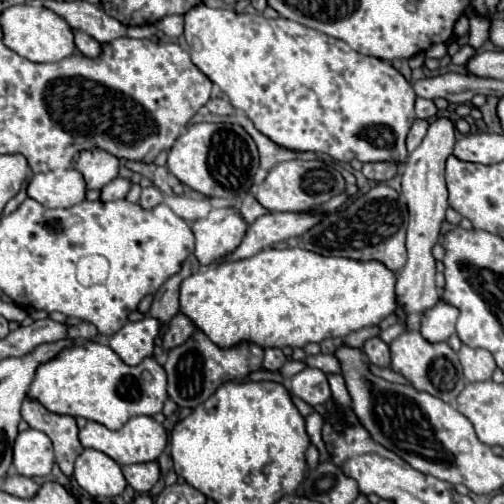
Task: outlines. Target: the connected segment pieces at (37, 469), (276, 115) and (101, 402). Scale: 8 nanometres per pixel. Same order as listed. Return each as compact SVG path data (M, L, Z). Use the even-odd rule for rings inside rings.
M19 432L13 446L13 466L21 476L47 476L53 468L53 444L45 432Z
M197 4L193 6L189 12L185 12L185 40L189 44L189 54L191 54L191 60L193 64L213 82L217 84L231 100L231 104L237 108L237 110L243 110L249 120L255 124L255 128L259 132L263 132L265 136L269 136L275 144L283 146L283 148L289 148L289 150L311 150L311 152L323 152L323 154L329 154L331 158L335 160L341 160L341 162L351 162L353 158L361 160L361 162L405 162L409 152L405 148L405 138L409 134L409 128L413 124L413 102L415 102L415 92L413 92L413 86L387 62L379 60L379 58L373 58L373 56L363 56L359 52L355 52L349 44L345 44L343 40L337 40L337 38L331 38L323 32L317 32L313 28L307 28L303 24L297 24L293 20L287 20L287 18L265 18L261 14L237 14L233 10L215 10L215 8L209 8L205 4Z
M79 340L73 348L61 350L53 360L41 364L29 388L29 396L37 398L49 412L83 416L109 430L121 428L133 416L153 416L161 412L169 398L167 374L153 356L137 366L127 366L109 346L89 340Z

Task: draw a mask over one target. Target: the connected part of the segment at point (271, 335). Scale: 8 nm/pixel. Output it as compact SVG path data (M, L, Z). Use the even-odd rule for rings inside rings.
M267 248L245 260L209 264L181 284L181 312L221 348L231 348L241 340L255 342L263 348L303 348L309 342L321 342L325 338L345 338L353 330L379 324L393 314L397 306L395 272L383 262L321 256L305 248Z

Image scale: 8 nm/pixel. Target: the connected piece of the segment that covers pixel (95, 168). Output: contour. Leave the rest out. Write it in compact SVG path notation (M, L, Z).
M81 150L77 170L85 176L87 188L103 188L117 178L119 160L105 150Z

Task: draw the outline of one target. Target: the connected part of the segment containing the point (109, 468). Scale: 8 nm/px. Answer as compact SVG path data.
M87 448L79 454L73 474L81 490L89 492L97 500L115 498L127 486L127 482L123 482L121 466L107 454L93 448Z

